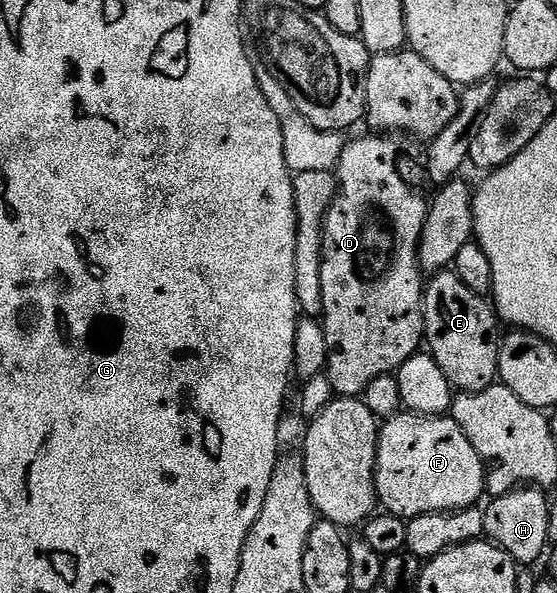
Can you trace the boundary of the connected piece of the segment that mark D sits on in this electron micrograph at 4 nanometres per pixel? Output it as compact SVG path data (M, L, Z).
M369 133L366 139L357 139L346 142L341 159L335 168L338 181L337 195L329 206L325 218L325 236L323 237L323 265L321 266L321 284L323 285L323 326L327 345L329 346L329 359L325 362L324 374L328 375L334 392L341 397L364 396L367 385L375 381L375 377L393 375L413 355L422 350L425 337L425 304L423 302L423 272L420 261L417 259L417 246L420 244L420 234L423 233L426 215L427 199L417 191L409 188L409 183L397 172L397 154L401 151L400 138L390 137L385 133Z

